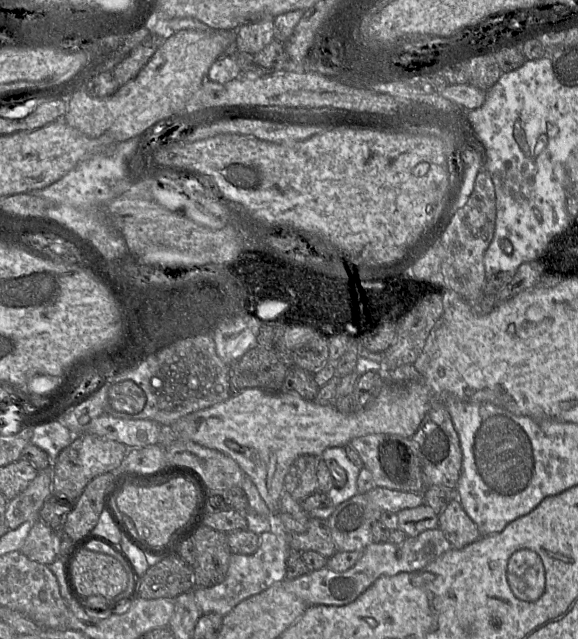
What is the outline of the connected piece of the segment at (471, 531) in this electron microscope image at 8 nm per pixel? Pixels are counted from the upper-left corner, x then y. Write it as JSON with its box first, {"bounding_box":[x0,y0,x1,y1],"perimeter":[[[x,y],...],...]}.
{"bounding_box":[438,499,481,548],"perimeter":[[[458,499],[452,500],[440,513],[438,528],[452,548],[464,548],[481,538],[475,522],[468,516]]]}

